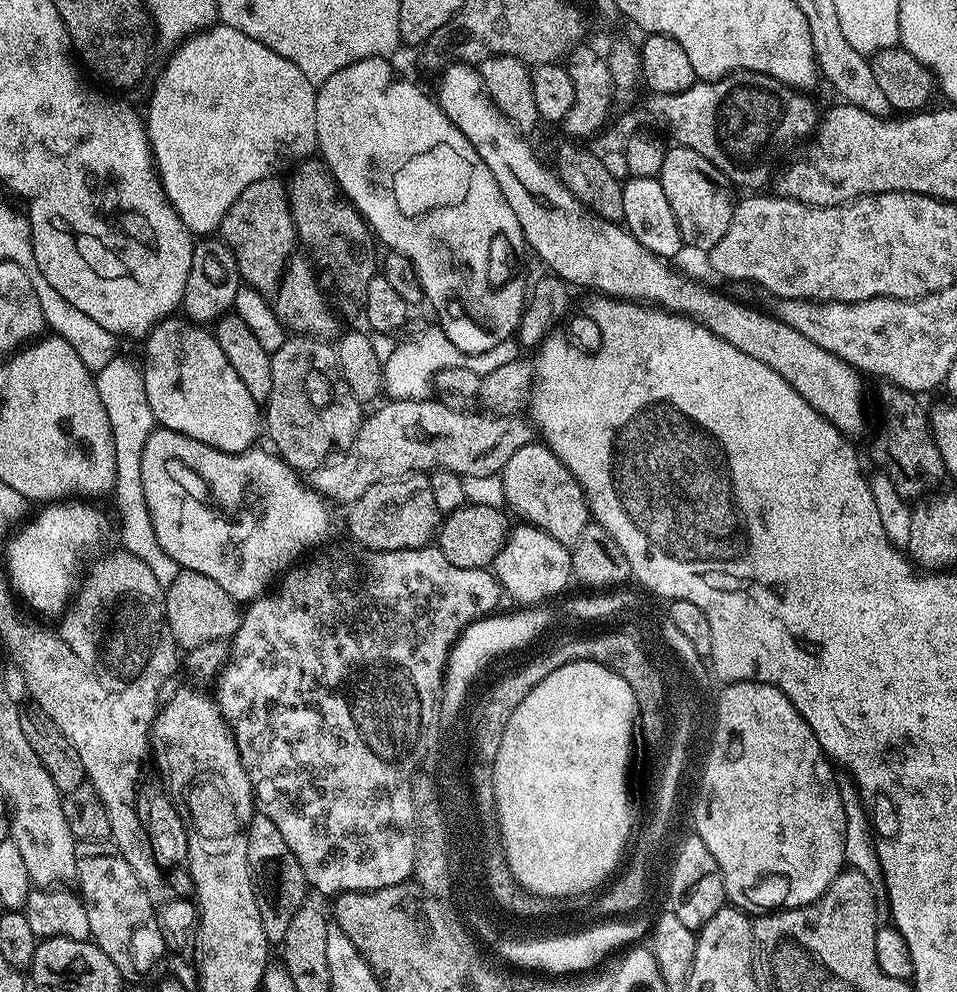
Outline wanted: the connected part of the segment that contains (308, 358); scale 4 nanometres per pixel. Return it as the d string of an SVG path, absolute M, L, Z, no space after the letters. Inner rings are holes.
M311 334L293 335L285 339L284 345L277 352L271 353L271 358L270 394L262 412L266 436L272 439L271 447L275 455L286 461L290 467L315 470L337 450L352 445L362 423L361 401L356 400L350 386L346 386L338 366L335 347L327 339Z

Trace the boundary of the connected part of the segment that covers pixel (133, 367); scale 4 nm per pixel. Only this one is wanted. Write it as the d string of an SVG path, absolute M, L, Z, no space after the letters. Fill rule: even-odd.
M117 354L110 363L102 366L102 370L95 373L96 385L98 386L98 398L102 398L102 406L106 406L106 418L110 418L110 430L114 434L114 458L116 459L116 487L114 489L114 497L116 496L116 508L120 511L120 540L123 549L134 554L142 562L146 562L146 566L150 568L154 574L154 578L162 586L175 578L178 565L174 562L174 558L170 558L170 554L166 554L162 550L162 546L158 546L158 534L154 534L154 522L150 518L150 510L146 506L146 494L142 494L142 478L140 477L140 459L142 458L142 450L146 446L146 438L150 438L152 429L157 427L154 414L150 410L150 398L146 398L146 382L144 381L144 373L141 365L136 364L132 360L127 360L124 354Z

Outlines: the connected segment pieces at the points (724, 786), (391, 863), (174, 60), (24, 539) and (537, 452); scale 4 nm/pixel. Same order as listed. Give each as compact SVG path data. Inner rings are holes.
M775 684L740 685L725 692L723 703L720 704L720 729L716 736L715 751L712 752L711 767L708 768L707 797L703 815L699 819L700 832L704 835L720 866L724 869L719 883L724 886L724 892L731 903L741 910L760 907L760 910L781 910L790 908L805 908L813 904L822 893L831 886L834 878L839 876L845 867L844 839L846 838L846 796L840 793L836 785L836 776L832 773L833 761L829 760L820 749L820 743L810 726L802 718L802 714L776 689ZM728 748L732 748L732 784L728 784Z
M438 546L372 552L369 557L364 564L364 578L360 588L354 593L351 572L330 558L310 564L301 563L283 573L282 579L271 591L256 597L243 609L236 635L230 640L228 661L214 680L214 699L236 740L259 815L270 818L270 822L278 826L282 838L286 838L286 846L294 858L298 858L309 885L315 891L317 888L320 892L331 894L395 889L413 875L417 832L408 828L408 820L400 820L400 816L404 816L404 808L412 808L412 804L408 804L412 764L420 760L420 752L424 752L424 748L428 748L428 740L432 740L432 710L440 703L444 670L448 667L448 655L452 653L457 638L474 621L493 615L499 609L496 607L502 597L500 583L488 568L454 566L454 562L450 562L450 558L446 558Z
M219 22L206 28L202 32L196 32L187 40L180 41L175 45L172 57L168 60L168 65L160 72L160 77L156 80L156 85L152 88L152 97L148 100L148 116L146 112L146 127L148 129L148 141L152 147L152 158L156 166L156 172L160 175L160 185L164 187L166 198L174 206L178 218L188 228L189 232L197 237L204 238L215 233L220 227L222 218L230 206L254 182L263 180L276 174L283 164L287 166L295 165L301 160L307 160L317 151L316 142L316 90L317 85L312 84L294 62L290 62L282 54L270 50L262 42L242 34L242 30L234 30L230 26Z
M52 502L37 514L21 532L11 533L4 552L8 563L8 576L14 587L20 591L21 601L27 604L60 604L72 584L76 568L76 548L89 544L95 548L100 544L108 520L95 508L92 502Z
M533 442L522 446L522 450L514 450L510 462L499 472L504 503L507 511L519 518L523 523L541 528L550 538L562 542L562 546L571 549L578 542L580 535L590 523L588 503L580 483L566 470L566 466L555 456L547 445Z

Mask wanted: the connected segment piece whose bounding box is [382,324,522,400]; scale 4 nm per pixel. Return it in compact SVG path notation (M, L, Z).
M438 324L429 325L428 329L420 336L405 337L384 360L383 389L385 395L391 399L425 399L431 392L430 386L434 379L444 368L466 368L471 372L488 374L499 367L519 359L522 348L515 337L508 337L492 346L490 350L483 351L480 357L476 355L465 355L458 350L445 336Z

